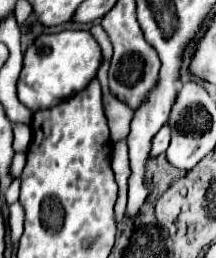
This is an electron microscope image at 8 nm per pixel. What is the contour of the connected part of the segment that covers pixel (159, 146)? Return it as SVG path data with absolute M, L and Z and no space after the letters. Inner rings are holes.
M164 124L160 128L160 132L152 140L152 152L150 152L150 156L158 156L158 154L166 152L168 144L170 144L170 124Z

